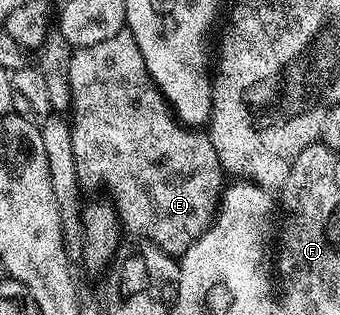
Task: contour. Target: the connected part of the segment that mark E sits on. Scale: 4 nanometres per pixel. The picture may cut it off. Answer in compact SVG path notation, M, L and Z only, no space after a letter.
M125 29L114 37L106 41L98 41L98 45L89 47L78 47L73 50L72 60L69 65L69 89L72 94L70 114L72 113L72 123L70 119L70 130L72 132L72 148L74 149L74 161L76 162L76 174L82 177L83 182L89 183L92 187L105 187L115 210L118 212L119 226L125 232L137 235L140 241L147 241L151 246L161 249L165 254L179 257L184 255L190 245L202 233L207 231L212 225L213 219L218 214L221 196L224 194L226 186L226 172L224 166L218 161L218 153L214 149L212 140L208 138L203 130L193 129L185 125L176 117L169 106L164 94L156 87L156 82L146 69L146 61L142 61L142 53L138 49L138 41L134 41L131 31Z

